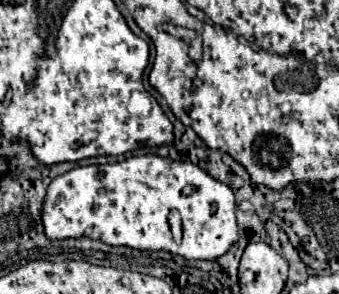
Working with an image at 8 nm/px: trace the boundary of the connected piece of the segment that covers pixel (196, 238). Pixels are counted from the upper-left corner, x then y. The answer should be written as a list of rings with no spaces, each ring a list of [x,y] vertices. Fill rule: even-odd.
[[[158,154],[132,156],[114,164],[78,166],[54,178],[46,192],[42,224],[44,224],[46,236],[52,240],[80,238],[86,234],[86,230],[90,230],[90,238],[110,246],[130,246],[136,250],[166,250],[172,254],[180,254],[188,260],[216,260],[238,242],[234,192],[226,184],[208,176],[196,164],[162,158]],[[172,208],[176,208],[182,216],[184,236],[180,244],[172,240],[172,232],[168,226],[168,212]]]

